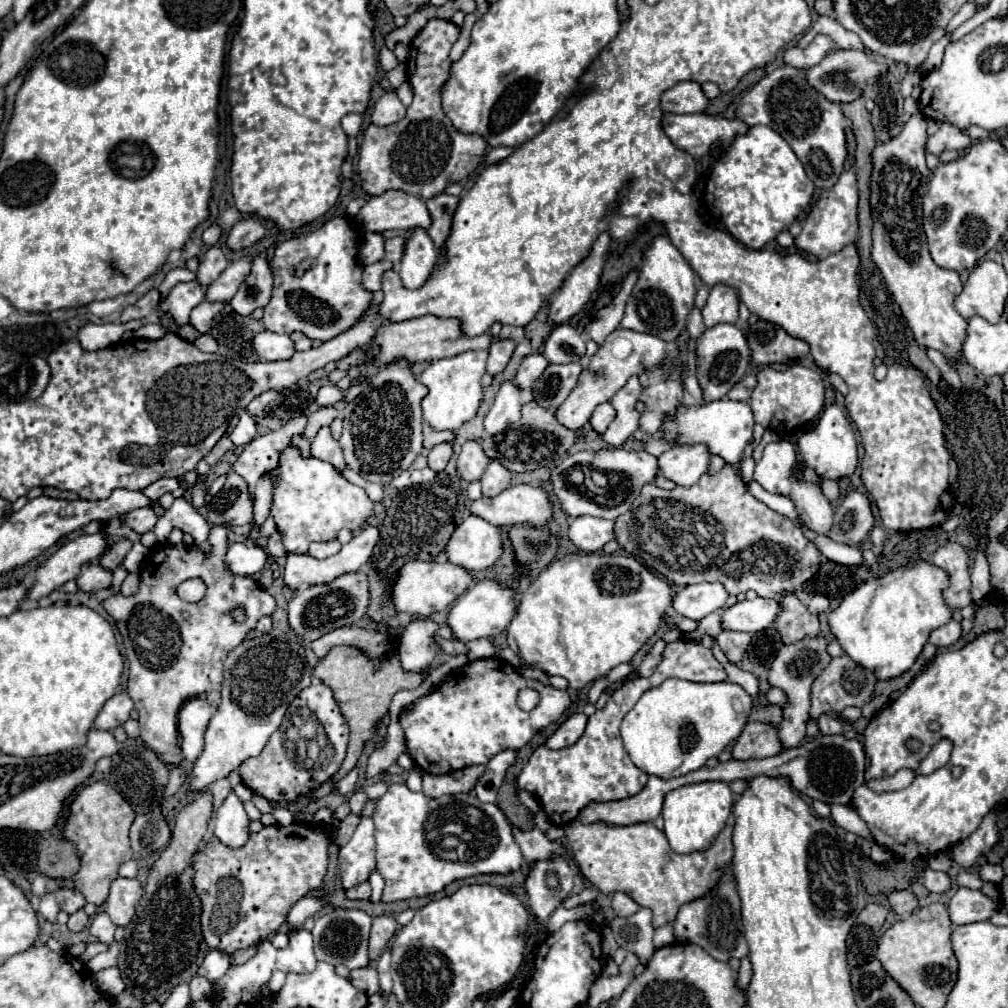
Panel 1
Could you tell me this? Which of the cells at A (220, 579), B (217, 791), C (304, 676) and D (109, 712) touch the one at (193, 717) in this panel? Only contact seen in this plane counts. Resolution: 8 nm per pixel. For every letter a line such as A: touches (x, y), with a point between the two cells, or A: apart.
A: touches (176, 720)
B: apart
C: touches (203, 737)
D: apart

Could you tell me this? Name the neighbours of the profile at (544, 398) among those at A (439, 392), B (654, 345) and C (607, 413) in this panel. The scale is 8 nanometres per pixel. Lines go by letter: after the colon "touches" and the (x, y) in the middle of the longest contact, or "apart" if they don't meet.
A: apart
B: touches (572, 388)
C: apart

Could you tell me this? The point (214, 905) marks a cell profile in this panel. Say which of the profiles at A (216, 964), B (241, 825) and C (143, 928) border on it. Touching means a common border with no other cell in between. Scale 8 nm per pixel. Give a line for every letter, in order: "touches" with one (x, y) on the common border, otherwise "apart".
A: touches (221, 950)
B: touches (229, 845)
C: touches (198, 897)

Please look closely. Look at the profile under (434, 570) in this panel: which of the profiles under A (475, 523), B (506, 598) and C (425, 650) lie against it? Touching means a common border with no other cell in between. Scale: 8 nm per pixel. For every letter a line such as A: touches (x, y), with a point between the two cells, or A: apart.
A: touches (461, 567)
B: touches (461, 595)
C: touches (419, 616)

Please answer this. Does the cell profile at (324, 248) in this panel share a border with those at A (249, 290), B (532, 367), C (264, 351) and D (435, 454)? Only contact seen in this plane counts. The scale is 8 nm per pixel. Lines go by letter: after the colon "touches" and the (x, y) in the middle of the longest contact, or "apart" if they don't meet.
A: touches (272, 286)
B: apart
C: touches (277, 332)
D: apart

